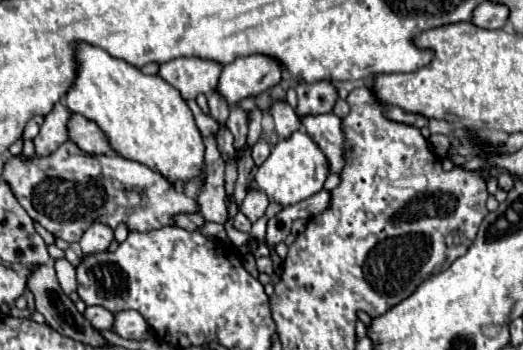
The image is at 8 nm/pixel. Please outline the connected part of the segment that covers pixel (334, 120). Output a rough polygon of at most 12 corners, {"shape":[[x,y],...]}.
{"shape":[[334,113],[304,115],[302,125],[326,155],[344,167],[344,133]]}

